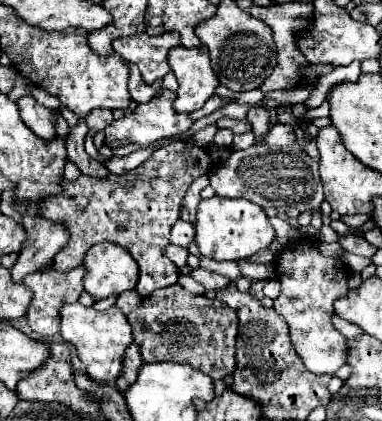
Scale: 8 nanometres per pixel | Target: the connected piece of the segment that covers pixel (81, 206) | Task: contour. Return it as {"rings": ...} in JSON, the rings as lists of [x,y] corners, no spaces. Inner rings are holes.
{"rings":[[[178,141],[160,147],[150,155],[146,163],[124,175],[108,173],[108,177],[104,179],[80,175],[72,183],[62,181],[64,193],[52,197],[50,201],[44,199],[38,205],[40,215],[50,217],[54,221],[62,221],[70,229],[70,241],[54,257],[54,267],[58,271],[80,267],[84,263],[84,255],[92,245],[112,241],[128,249],[130,255],[136,259],[140,267],[136,291],[142,297],[150,295],[160,287],[174,285],[178,281],[178,269],[168,257],[164,257],[164,249],[170,243],[170,229],[180,217],[180,201],[186,187],[206,171],[198,165],[198,151],[200,149],[192,141]],[[116,179],[136,179],[136,189],[122,189],[120,181]]]}

